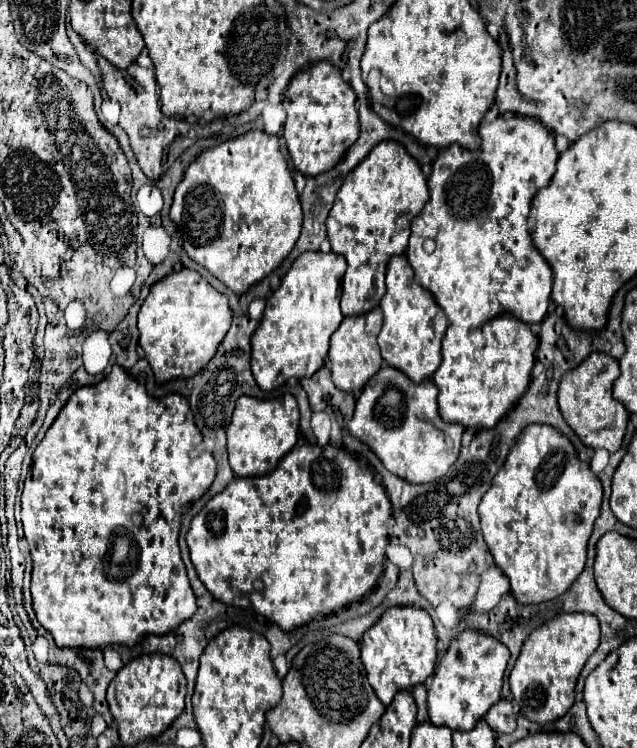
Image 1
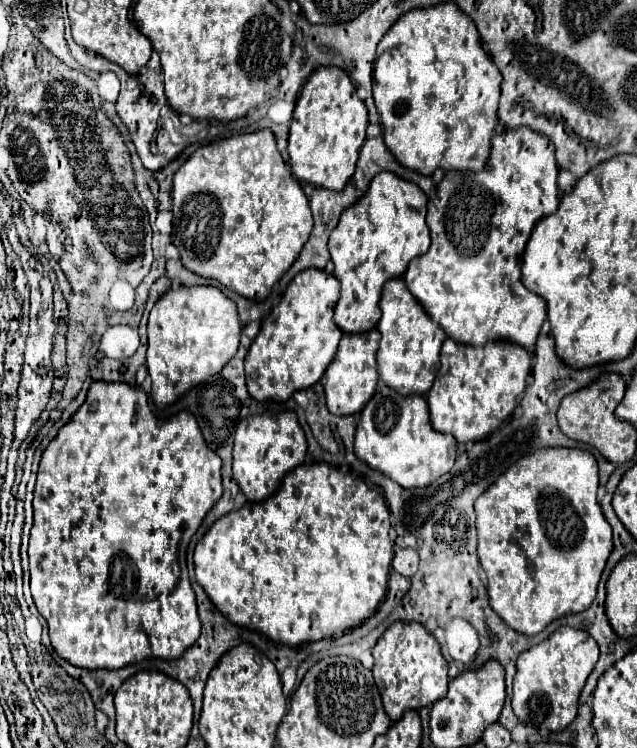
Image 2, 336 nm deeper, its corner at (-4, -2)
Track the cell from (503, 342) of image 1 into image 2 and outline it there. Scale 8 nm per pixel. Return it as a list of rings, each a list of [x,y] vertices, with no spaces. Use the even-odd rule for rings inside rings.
[[[451,338],[441,348],[441,368],[427,392],[431,426],[437,432],[453,434],[457,442],[483,440],[513,414],[519,394],[531,370],[531,356],[511,342],[491,342],[487,346],[463,346]]]

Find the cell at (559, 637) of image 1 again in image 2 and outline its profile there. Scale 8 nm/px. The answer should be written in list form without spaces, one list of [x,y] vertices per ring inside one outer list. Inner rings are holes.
[[[561,626],[541,644],[525,650],[517,658],[517,674],[513,678],[513,712],[515,716],[539,730],[561,732],[577,716],[579,694],[587,676],[599,658],[597,642],[583,630]]]

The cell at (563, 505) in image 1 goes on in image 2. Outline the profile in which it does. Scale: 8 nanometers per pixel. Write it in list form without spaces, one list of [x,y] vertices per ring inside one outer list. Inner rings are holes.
[[[551,448],[521,458],[477,498],[477,556],[487,572],[489,606],[511,630],[535,636],[553,620],[583,612],[595,600],[601,572],[613,550],[611,526],[597,502],[597,486],[597,462],[591,452]]]

